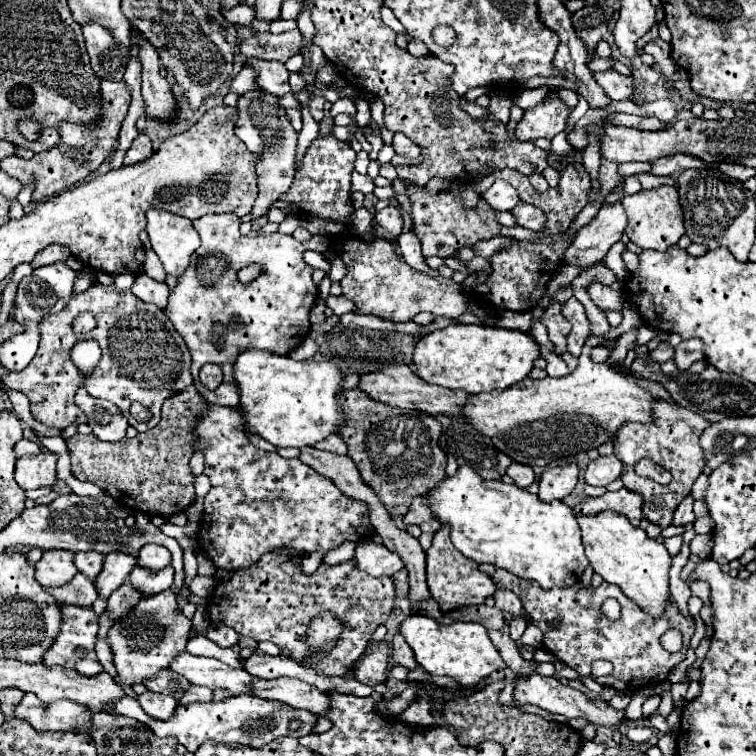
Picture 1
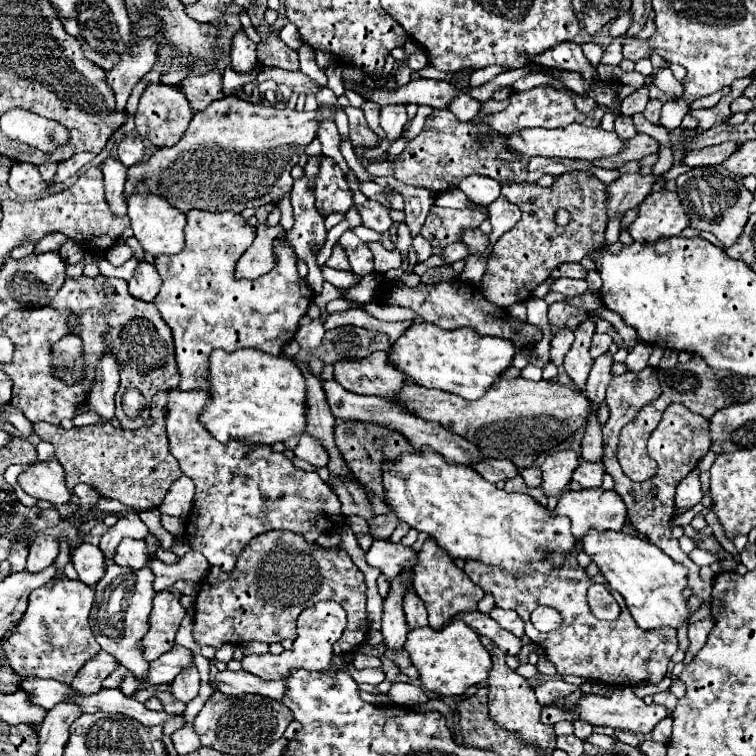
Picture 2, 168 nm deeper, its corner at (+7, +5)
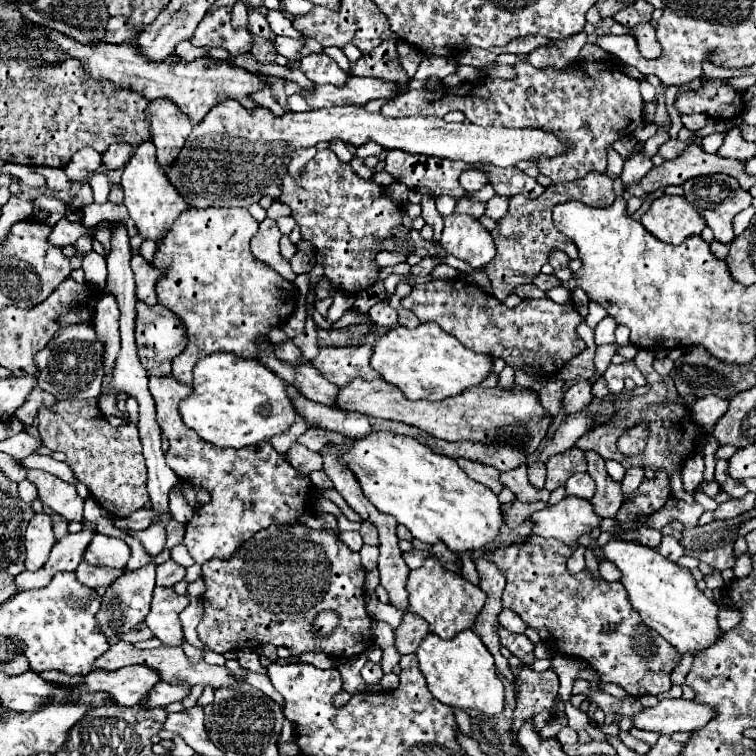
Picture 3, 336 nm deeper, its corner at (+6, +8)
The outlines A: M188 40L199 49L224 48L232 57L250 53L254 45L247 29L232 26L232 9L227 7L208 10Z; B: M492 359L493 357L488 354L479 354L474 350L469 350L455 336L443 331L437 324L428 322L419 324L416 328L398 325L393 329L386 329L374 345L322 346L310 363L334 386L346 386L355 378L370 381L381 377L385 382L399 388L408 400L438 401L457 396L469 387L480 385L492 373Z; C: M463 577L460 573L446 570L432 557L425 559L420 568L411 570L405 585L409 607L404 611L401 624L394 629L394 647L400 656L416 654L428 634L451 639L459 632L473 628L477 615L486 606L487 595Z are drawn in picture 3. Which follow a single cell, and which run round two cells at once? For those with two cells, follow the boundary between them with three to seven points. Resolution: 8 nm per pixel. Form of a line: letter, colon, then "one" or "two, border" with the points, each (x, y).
A: one
B: two, border (374, 345), (369, 358), (369, 364), (380, 376)
C: two, border (405, 611), (416, 613), (428, 625), (427, 628), (430, 633)

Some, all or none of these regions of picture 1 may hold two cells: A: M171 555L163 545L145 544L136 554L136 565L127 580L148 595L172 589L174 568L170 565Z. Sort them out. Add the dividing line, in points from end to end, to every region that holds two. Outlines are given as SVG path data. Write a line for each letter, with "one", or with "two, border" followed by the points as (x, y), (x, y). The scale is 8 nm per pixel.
A: two, border (136, 565), (154, 570), (161, 569), (167, 564), (169, 565)

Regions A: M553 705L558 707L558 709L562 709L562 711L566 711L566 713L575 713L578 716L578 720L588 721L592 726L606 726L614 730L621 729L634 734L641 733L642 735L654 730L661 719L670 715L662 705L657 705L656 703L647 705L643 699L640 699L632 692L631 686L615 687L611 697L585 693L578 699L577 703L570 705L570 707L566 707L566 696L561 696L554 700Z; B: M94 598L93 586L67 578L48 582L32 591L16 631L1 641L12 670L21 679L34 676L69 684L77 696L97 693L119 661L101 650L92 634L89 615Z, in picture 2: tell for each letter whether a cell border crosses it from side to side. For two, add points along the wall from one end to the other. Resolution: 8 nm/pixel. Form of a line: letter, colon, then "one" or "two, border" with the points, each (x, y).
A: one
B: two, border (101, 650), (92, 656), (68, 683)

